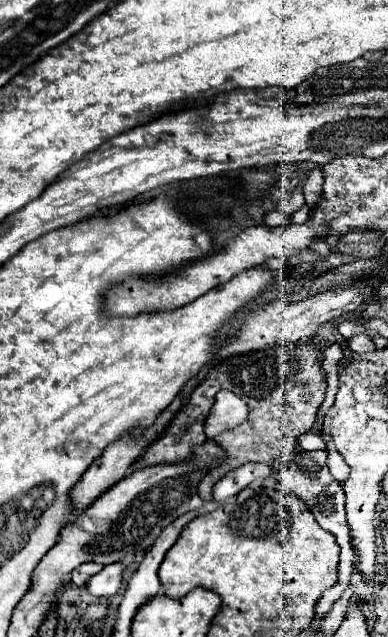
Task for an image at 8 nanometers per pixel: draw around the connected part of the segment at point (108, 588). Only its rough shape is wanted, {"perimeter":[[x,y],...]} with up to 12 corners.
{"perimeter":[[124,562],[104,566],[88,582],[94,598],[112,598],[122,588]]}

